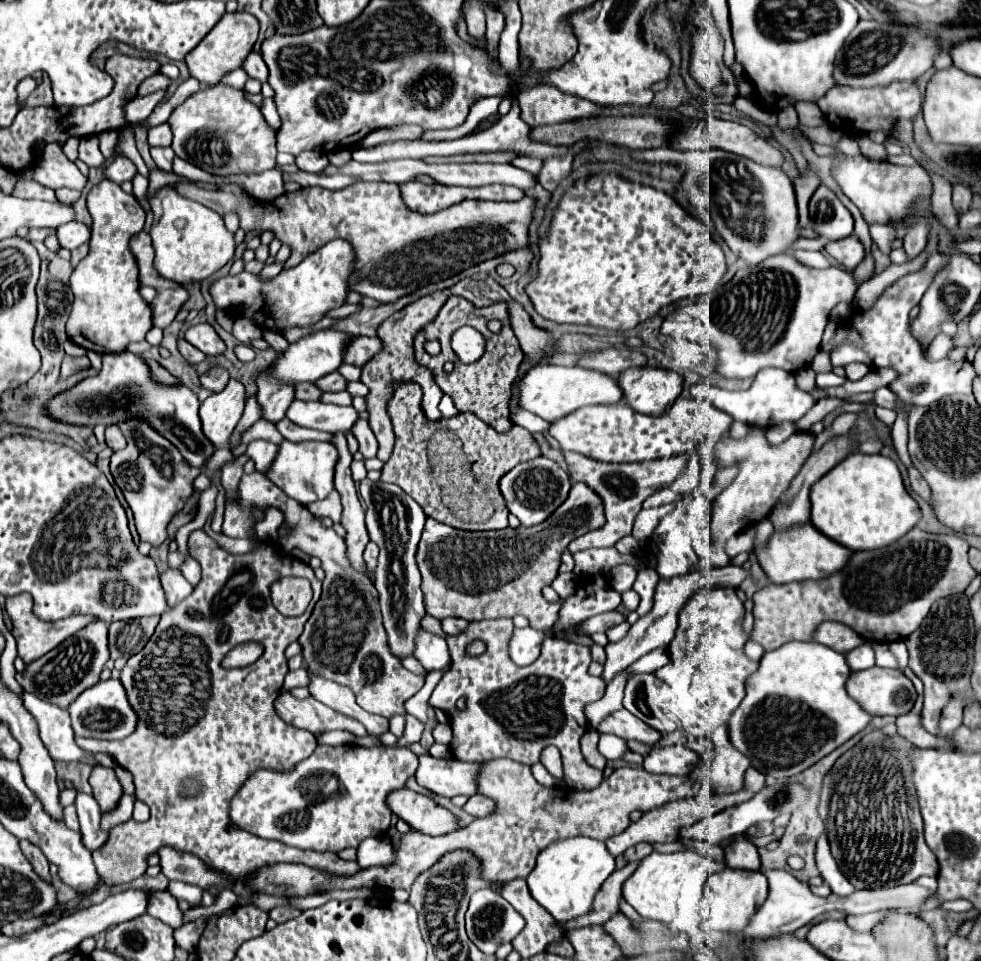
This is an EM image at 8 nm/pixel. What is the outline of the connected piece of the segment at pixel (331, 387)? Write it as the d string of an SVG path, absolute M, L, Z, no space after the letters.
M338 371L328 373L328 375L324 375L322 379L316 381L316 385L318 385L322 391L344 391L344 389L346 389L346 383L348 383L348 381L346 381Z

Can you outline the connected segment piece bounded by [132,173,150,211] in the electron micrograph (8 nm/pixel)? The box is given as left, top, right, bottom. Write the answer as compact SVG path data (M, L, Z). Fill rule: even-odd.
M136 173L136 175L134 175L134 179L132 179L132 185L134 185L134 195L136 195L136 197L138 197L138 201L142 203L142 207L144 207L146 211L150 211L150 205L144 201L146 187L148 187L148 179L146 179L144 175Z

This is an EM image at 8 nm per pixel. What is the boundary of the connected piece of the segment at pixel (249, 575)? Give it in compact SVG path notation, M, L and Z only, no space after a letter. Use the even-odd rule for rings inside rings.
M252 527L252 535L248 537L254 547L252 551L244 555L232 555L218 547L218 543L206 535L204 529L192 531L188 539L188 551L190 555L202 565L202 579L194 587L192 595L188 595L184 601L180 601L170 611L162 613L162 619L146 643L146 647L128 659L128 663L122 669L120 681L126 687L130 705L136 709L140 723L138 729L122 739L122 741L100 741L90 737L76 737L76 743L86 751L102 751L112 755L118 765L134 773L134 785L136 785L136 797L144 801L150 807L150 819L144 823L138 823L134 819L116 825L110 829L108 843L100 847L100 851L94 851L94 865L100 877L104 877L106 883L126 883L130 879L140 877L146 871L146 857L156 853L158 847L170 845L174 849L190 851L198 857L202 857L210 867L222 869L230 873L232 877L240 879L248 871L254 871L262 865L272 863L304 863L310 867L326 869L336 875L352 875L360 869L356 861L344 861L336 853L318 853L318 851L304 851L296 847L288 847L284 843L276 843L274 839L258 839L256 835L248 831L240 831L234 823L230 823L228 807L232 797L240 791L240 785L248 781L256 771L260 769L274 769L274 771L290 771L296 763L304 761L312 755L316 749L316 737L304 729L296 729L288 723L284 723L276 711L274 701L282 691L284 675L288 673L284 649L298 641L304 623L308 621L316 601L320 599L322 583L314 577L314 571L310 565L294 559L292 555L278 549L276 543L264 541L256 535ZM276 577L306 577L312 583L314 599L310 601L308 609L300 617L284 617L270 599L270 585L276 581ZM244 641L258 641L264 645L262 657L242 669L224 669L220 665L222 657L230 647L240 645ZM194 779L198 785L198 793L194 797L182 795L182 783Z

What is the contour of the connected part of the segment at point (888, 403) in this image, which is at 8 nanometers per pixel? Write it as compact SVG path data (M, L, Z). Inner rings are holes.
M880 387L880 389L874 391L874 403L880 405L880 407L888 407L888 409L896 409L898 407L898 399L888 387Z

